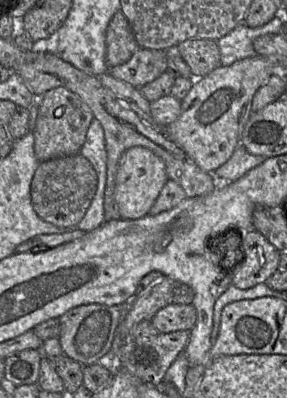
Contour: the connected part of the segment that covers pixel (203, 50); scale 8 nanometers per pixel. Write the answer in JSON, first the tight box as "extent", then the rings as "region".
{"extent":[176,39,221,79],"region":[[[187,39],[176,48],[189,66],[194,79],[205,77],[221,65],[220,50],[215,40]]]}

